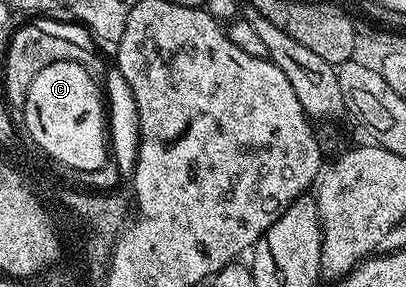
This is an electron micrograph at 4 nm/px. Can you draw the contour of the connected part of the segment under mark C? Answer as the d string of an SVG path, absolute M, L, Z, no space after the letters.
M53 62L33 78L29 94L25 98L24 112L27 132L47 155L65 166L75 167L77 171L97 170L109 160L109 140L105 135L105 100L101 95L100 85L90 76L88 69L77 62Z

